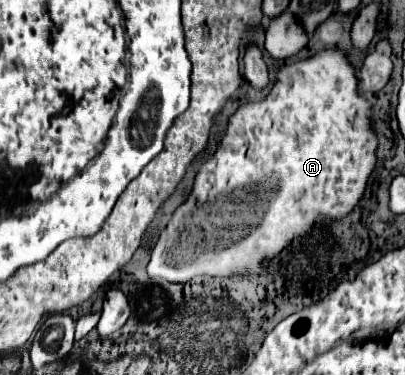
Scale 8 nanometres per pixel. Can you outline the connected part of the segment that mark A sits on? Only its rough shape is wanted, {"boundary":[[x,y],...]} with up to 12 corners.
{"boundary":[[344,53],[230,117],[148,273],[258,271],[376,165]]}

